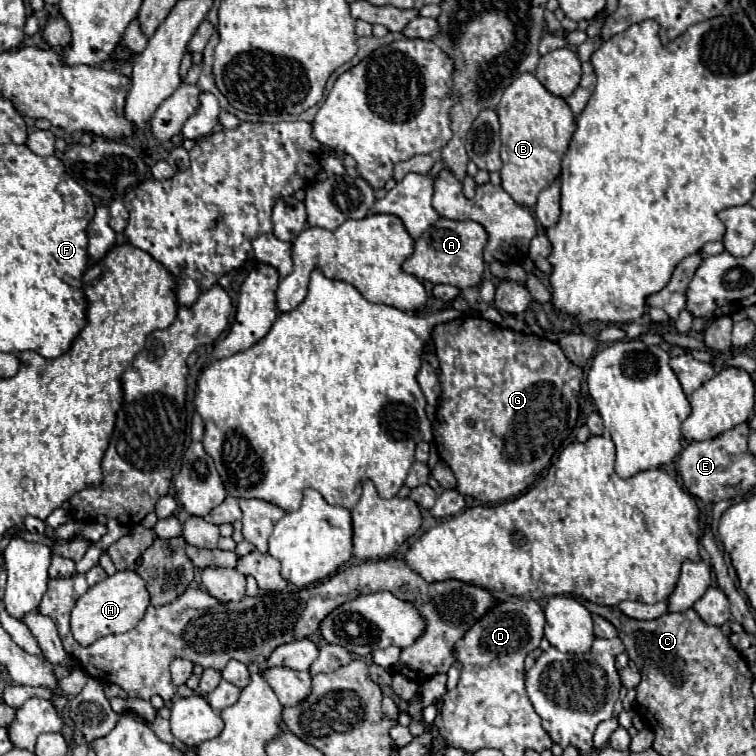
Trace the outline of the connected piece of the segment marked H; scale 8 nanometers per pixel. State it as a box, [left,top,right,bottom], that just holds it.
[71,570,149,646]

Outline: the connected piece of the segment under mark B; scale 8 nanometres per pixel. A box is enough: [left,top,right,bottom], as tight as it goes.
[497,74,575,206]

